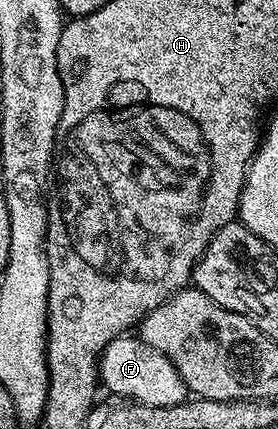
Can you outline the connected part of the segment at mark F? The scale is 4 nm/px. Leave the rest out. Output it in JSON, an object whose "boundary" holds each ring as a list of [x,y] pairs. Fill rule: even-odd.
{"boundary":[[[127,333],[114,339],[104,348],[100,356],[100,383],[107,387],[110,395],[119,395],[122,399],[133,399],[135,403],[167,407],[177,403],[185,403],[188,392],[180,373],[176,373],[176,365],[168,361],[156,349],[152,349],[141,338]]]}

